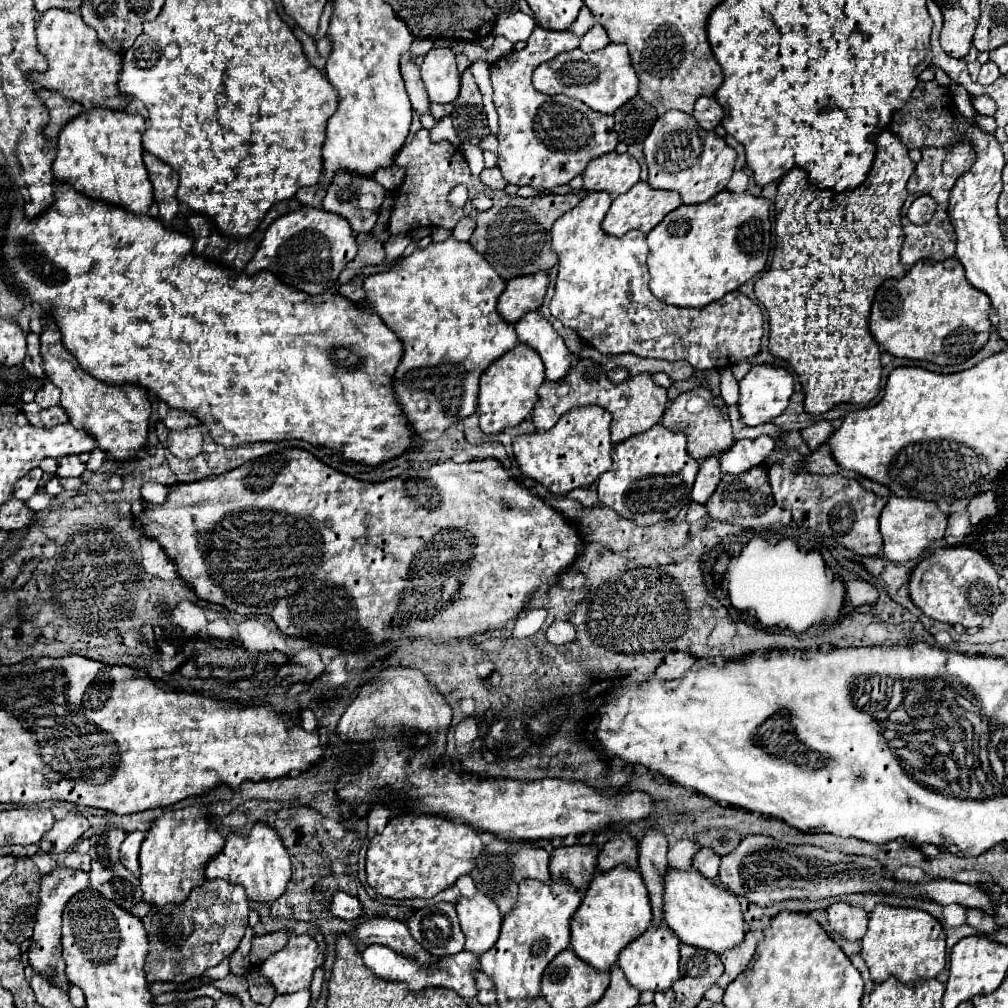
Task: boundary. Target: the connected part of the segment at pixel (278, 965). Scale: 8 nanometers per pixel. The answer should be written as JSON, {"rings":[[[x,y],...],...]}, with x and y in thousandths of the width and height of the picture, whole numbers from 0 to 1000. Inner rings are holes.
{"rings":[[[287,928],[285,938],[267,947],[257,965],[271,973],[275,985],[293,985],[305,981],[311,963],[320,957],[320,943],[309,928]]]}

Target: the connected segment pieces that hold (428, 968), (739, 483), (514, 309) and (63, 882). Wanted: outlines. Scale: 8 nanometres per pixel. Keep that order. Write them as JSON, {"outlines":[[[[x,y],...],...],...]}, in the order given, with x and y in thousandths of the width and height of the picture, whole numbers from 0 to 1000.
{"outlines":[[[[366,938],[362,943],[360,943],[360,953],[362,957],[374,967],[374,969],[380,969],[384,973],[400,973],[406,977],[408,983],[418,983],[422,979],[443,979],[443,981],[451,981],[461,993],[469,991],[475,981],[471,977],[471,969],[469,969],[469,963],[477,963],[477,957],[475,957],[475,947],[471,945],[465,945],[465,943],[457,943],[453,947],[447,947],[447,949],[439,949],[439,951],[434,951],[432,955],[428,957],[418,957],[414,955],[412,951],[408,949],[402,949],[400,945],[396,943],[390,943],[382,938]]],[[[749,463],[735,471],[719,471],[699,503],[707,517],[757,511],[767,503],[761,465]]],[[[541,271],[513,275],[503,281],[503,287],[495,295],[493,309],[503,320],[513,320],[519,311],[533,309],[539,303],[545,277]]],[[[55,860],[41,872],[41,882],[39,882],[39,896],[35,904],[35,924],[31,930],[31,939],[29,939],[29,955],[35,965],[43,967],[49,971],[55,979],[61,983],[68,985],[70,975],[64,969],[64,953],[61,949],[61,906],[66,894],[82,884],[88,878],[88,868],[76,862],[66,862],[66,860]]]]}

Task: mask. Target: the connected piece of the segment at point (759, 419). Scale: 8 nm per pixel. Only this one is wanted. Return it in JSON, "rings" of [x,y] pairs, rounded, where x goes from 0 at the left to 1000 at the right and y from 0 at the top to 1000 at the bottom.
{"rings":[[[767,362],[745,364],[745,368],[733,380],[731,404],[733,404],[733,410],[735,410],[735,418],[743,424],[763,420],[767,414],[771,414],[779,408],[785,392],[787,392],[787,374],[781,366],[767,364]]]}

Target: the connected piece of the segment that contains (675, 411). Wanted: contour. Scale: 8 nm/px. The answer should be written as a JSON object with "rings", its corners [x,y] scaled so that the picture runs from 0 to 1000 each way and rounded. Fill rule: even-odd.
{"rings":[[[691,384],[686,390],[676,390],[660,408],[656,420],[662,426],[676,428],[682,432],[682,447],[691,457],[697,457],[705,451],[713,453],[717,447],[721,447],[729,439],[719,398],[715,394],[707,394],[707,390],[699,384]]]}

